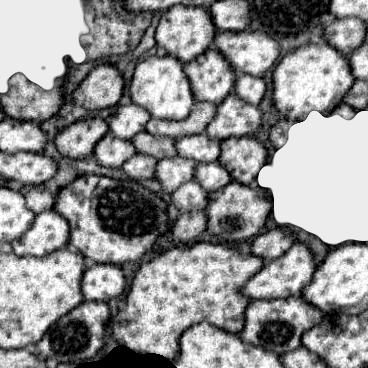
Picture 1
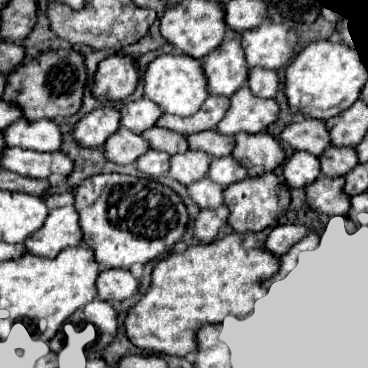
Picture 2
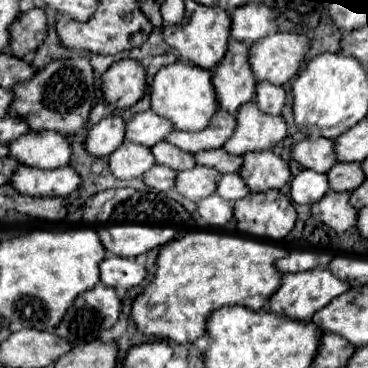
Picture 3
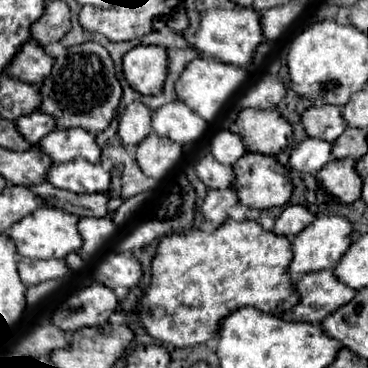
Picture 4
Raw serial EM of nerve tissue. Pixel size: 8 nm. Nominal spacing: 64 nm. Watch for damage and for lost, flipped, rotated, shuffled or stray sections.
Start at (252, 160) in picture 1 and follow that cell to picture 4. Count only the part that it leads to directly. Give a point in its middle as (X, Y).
(263, 131)

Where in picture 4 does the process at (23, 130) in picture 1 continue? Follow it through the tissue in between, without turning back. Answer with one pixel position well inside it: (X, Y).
(63, 146)

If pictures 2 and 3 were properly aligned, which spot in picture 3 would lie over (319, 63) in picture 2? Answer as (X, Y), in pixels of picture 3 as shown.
(319, 79)

